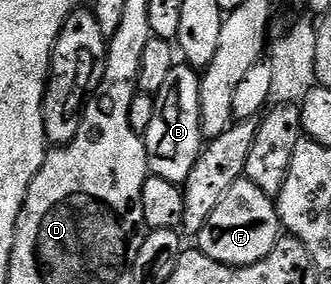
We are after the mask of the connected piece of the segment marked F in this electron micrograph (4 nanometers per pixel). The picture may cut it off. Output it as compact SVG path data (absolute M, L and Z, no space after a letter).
M242 177L229 186L217 207L197 232L198 250L204 251L213 261L230 267L248 267L273 253L281 238L281 224L276 200L261 193L253 181Z

